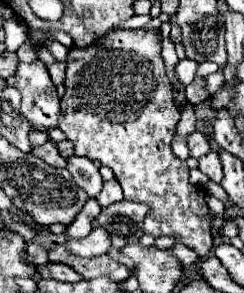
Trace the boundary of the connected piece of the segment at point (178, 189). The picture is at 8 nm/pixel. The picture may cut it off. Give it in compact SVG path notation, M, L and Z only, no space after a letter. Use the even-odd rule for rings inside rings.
M140 27L140 29L114 29L110 33L106 33L102 39L98 39L98 43L94 43L94 47L88 47L88 49L72 49L68 53L68 71L66 71L66 93L60 101L60 123L58 127L62 129L62 133L66 135L68 141L74 143L74 155L78 157L88 157L92 161L100 161L102 165L108 165L112 171L114 171L114 177L116 181L120 183L122 191L124 191L124 199L126 201L140 201L140 203L146 203L150 205L150 211L144 219L144 233L150 233L154 237L162 237L162 235L174 235L178 237L180 243L188 245L190 249L194 249L200 257L206 257L206 253L212 249L212 223L208 221L208 215L212 213L206 205L206 197L208 197L208 191L206 187L196 187L190 183L190 175L188 175L188 165L184 161L180 161L178 157L174 157L172 153L172 137L176 133L176 123L180 121L180 111L178 107L174 107L174 101L170 99L170 83L168 83L168 77L164 73L164 65L162 65L162 57L160 57L160 49L162 49L162 41L160 41L160 35L156 29L148 29L148 27Z

